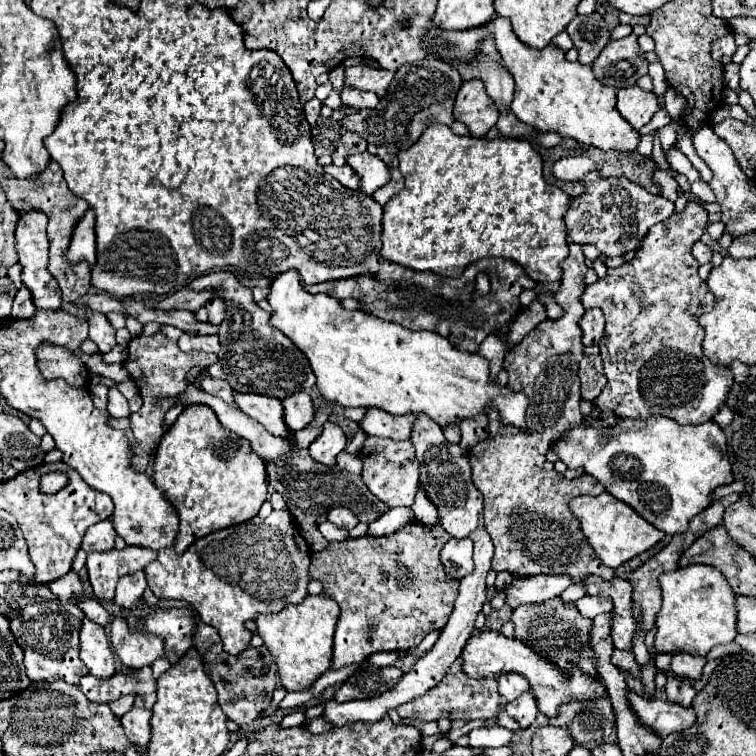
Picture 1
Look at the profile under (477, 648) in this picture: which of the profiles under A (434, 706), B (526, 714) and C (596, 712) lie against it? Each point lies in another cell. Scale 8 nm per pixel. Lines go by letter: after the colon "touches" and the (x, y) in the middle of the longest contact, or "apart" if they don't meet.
A: touches (470, 675)
B: touches (536, 698)
C: touches (577, 703)

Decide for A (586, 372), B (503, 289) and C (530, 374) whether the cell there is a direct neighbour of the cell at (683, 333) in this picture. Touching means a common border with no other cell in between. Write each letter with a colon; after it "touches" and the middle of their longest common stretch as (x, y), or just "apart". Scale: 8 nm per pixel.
A: touches (604, 376)
B: apart
C: touches (581, 296)

